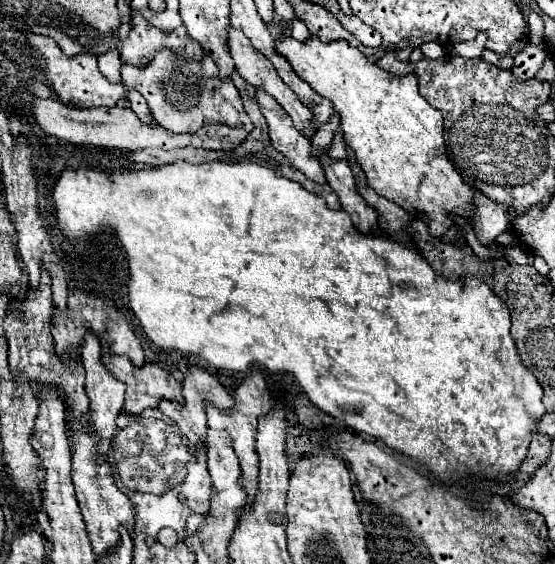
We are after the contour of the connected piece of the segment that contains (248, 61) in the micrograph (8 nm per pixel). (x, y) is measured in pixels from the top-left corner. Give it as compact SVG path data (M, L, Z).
M230 26L230 30L228 30L228 50L230 50L230 56L234 58L234 64L236 64L236 70L240 72L240 76L248 82L248 84L252 84L252 86L256 86L256 88L262 88L262 90L266 90L270 96L274 96L276 100L278 100L278 104L288 112L288 116L292 118L292 122L294 122L294 128L302 134L302 136L306 136L308 140L312 140L312 136L316 134L316 128L312 126L312 120L314 120L314 114L298 100L298 96L294 96L294 92L282 82L282 78L276 74L276 70L274 70L274 66L270 64L270 60L266 60L252 44L250 44L250 40L246 38L246 36L242 36L242 32L240 30L236 30L236 28L232 28Z

